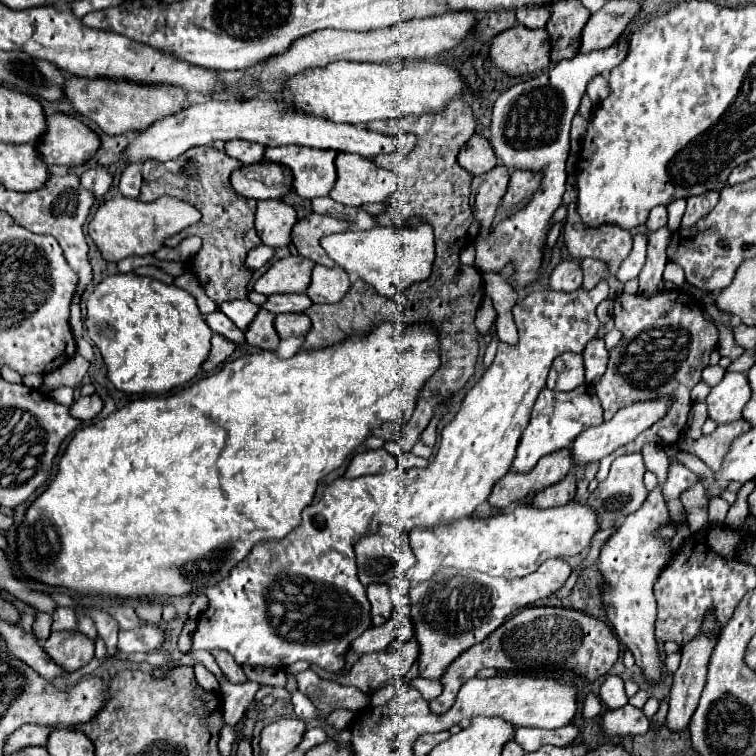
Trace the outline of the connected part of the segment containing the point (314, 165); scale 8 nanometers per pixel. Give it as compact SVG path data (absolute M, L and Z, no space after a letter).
M303 146L265 150L265 160L291 168L293 190L307 200L331 192L335 184L335 158L335 150L309 150Z

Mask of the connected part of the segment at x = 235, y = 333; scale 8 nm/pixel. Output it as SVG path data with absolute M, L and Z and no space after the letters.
M215 310L215 312L207 314L207 316L205 316L205 322L209 324L209 328L211 328L213 332L229 338L231 342L235 342L235 344L243 344L243 342L245 342L245 334L243 334L221 310Z

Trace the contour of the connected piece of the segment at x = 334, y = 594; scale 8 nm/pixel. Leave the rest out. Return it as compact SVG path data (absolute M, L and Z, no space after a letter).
M396 468L383 474L361 478L341 476L333 480L321 502L305 508L303 520L293 532L281 540L259 542L249 556L229 572L227 580L221 580L217 586L205 590L209 608L197 622L193 648L225 650L241 666L287 668L299 660L305 660L329 672L343 670L351 642L371 628L369 600L365 596L365 586L361 586L357 578L353 546L361 536L371 532L373 524L379 523L383 506L397 502L397 494L402 494L403 490L401 476L405 470Z

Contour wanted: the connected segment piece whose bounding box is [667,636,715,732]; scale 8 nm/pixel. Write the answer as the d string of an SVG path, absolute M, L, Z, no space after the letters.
M707 636L695 638L683 646L681 666L673 676L673 686L669 692L667 728L671 732L681 732L691 722L693 710L697 708L699 696L705 686L705 674L713 646L715 640Z

